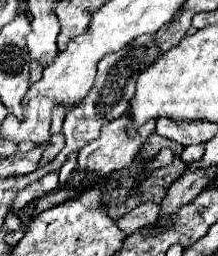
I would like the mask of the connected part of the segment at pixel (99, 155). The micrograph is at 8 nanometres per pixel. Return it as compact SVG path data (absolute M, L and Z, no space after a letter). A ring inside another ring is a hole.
M127 111L123 117L119 117L117 121L111 121L111 123L107 123L107 125L103 125L99 139L91 141L89 145L85 145L85 149L79 151L77 169L84 171L87 175L93 175L93 177L105 177L105 175L117 171L117 169L129 167L129 165L135 161L139 149L147 143L149 135L155 133L155 121L147 121L145 125L141 125L135 137L127 137L127 133L125 133L127 121L129 121L129 111Z

